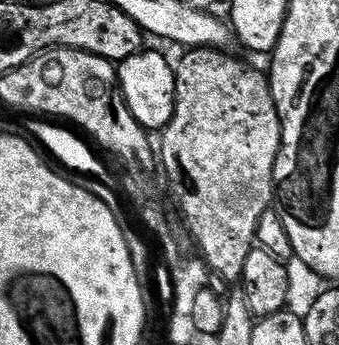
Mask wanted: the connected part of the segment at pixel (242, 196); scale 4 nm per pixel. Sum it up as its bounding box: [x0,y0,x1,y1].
[160,48,280,279]

